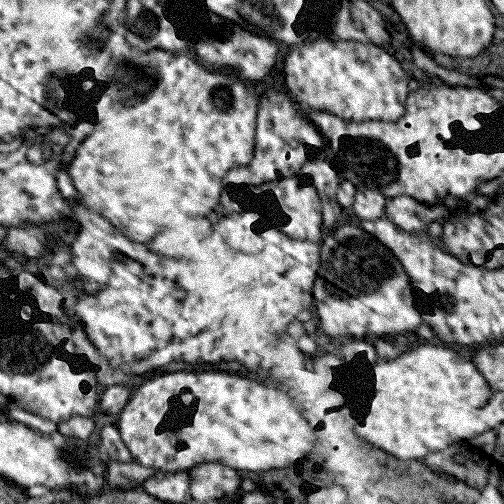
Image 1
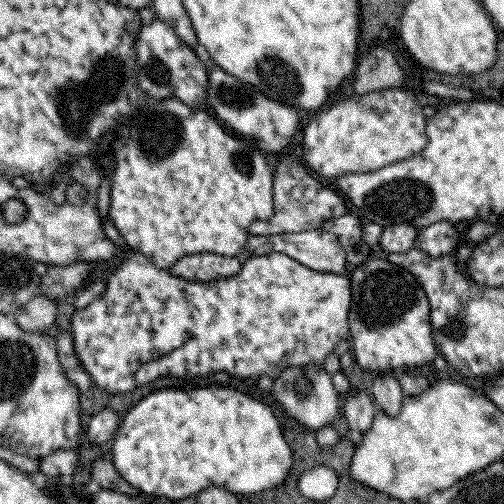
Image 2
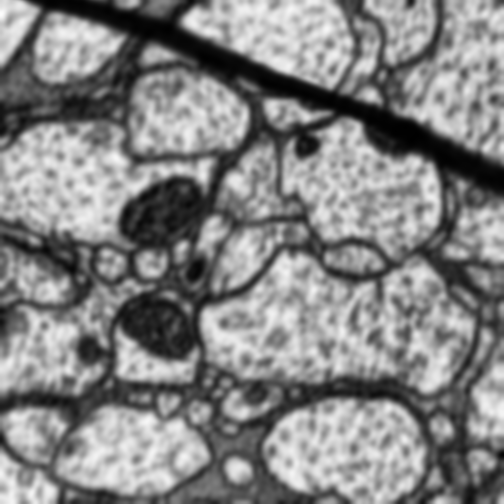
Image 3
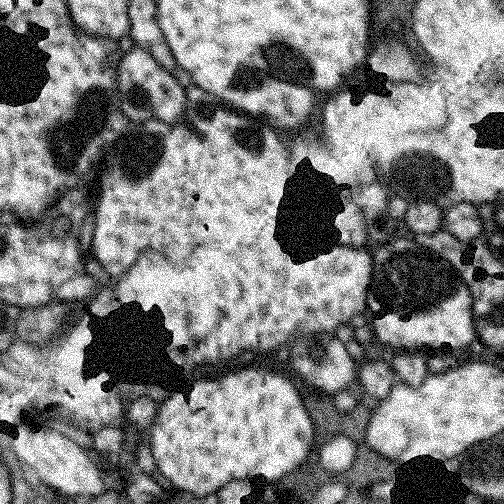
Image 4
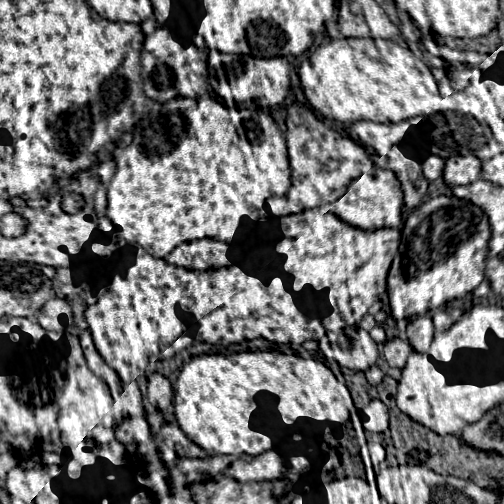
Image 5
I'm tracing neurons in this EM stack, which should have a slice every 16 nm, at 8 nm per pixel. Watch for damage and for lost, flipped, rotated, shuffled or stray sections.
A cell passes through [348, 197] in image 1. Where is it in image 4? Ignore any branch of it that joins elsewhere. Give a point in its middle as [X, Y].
[398, 207]

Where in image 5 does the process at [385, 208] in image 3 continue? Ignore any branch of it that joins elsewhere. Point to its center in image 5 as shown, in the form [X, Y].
[196, 175]

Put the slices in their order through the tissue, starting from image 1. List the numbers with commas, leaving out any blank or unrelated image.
1, 5, 2, 4, 3

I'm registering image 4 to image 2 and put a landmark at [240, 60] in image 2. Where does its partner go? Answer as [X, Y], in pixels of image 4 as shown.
[218, 79]

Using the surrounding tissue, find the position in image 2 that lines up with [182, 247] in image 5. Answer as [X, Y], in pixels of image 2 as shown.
[184, 259]

